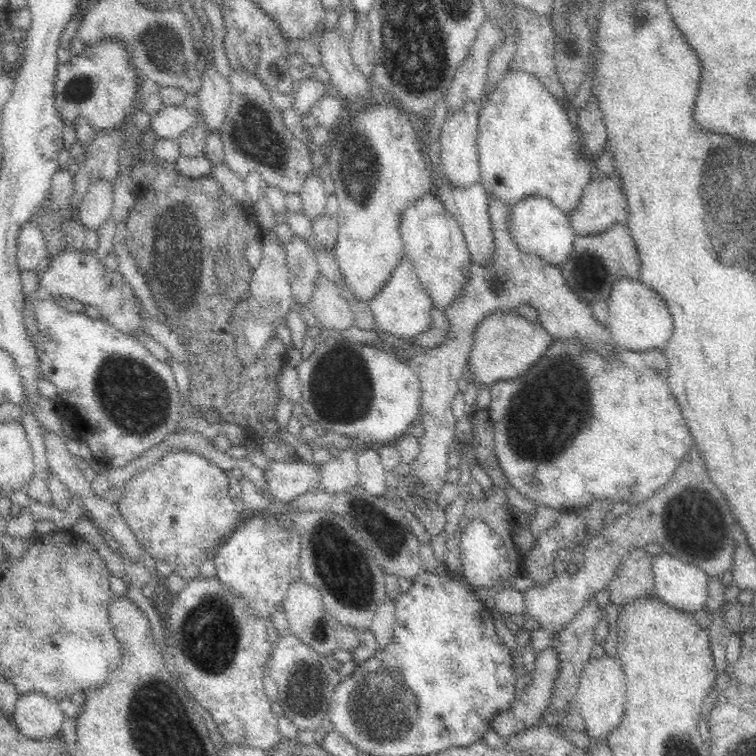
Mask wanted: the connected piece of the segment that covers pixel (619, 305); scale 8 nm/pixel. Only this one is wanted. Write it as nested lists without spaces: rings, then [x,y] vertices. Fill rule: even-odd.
[[[620,280],[613,284],[606,302],[609,318],[605,322],[618,350],[634,353],[660,351],[664,353],[674,333],[674,320],[668,305],[650,286],[640,281]]]

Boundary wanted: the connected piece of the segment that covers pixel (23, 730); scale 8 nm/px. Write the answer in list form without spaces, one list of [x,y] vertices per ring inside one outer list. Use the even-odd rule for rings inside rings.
[[[22,693],[16,704],[14,710],[10,714],[10,720],[16,725],[18,732],[28,740],[53,739],[54,737],[61,736],[61,726],[64,722],[66,715],[60,709],[60,701],[55,698],[50,698],[45,694],[40,693]]]

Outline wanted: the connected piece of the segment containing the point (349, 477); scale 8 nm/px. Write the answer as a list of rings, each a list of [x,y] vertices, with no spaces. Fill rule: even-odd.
[[[346,448],[334,452],[332,459],[321,466],[321,488],[328,494],[344,494],[351,491],[354,486],[358,485],[359,478],[356,471],[356,458],[358,453]]]

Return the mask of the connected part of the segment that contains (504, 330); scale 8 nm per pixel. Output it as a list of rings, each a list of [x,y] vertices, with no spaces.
[[[514,310],[486,318],[476,329],[468,358],[471,370],[476,374],[476,384],[489,387],[499,381],[520,378],[546,357],[554,342],[539,322],[518,316]]]

